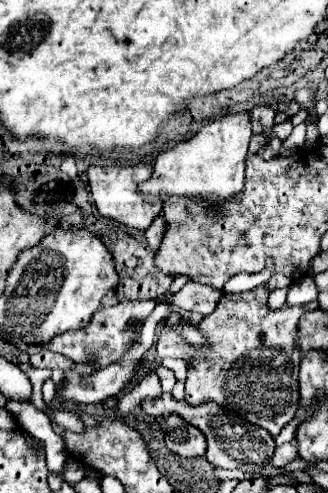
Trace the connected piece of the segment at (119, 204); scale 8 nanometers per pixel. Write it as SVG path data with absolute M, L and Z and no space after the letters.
M138 164L138 166L90 166L88 172L88 186L92 194L92 204L98 208L98 212L104 218L116 220L124 226L130 226L134 230L146 230L152 220L162 212L162 202L156 200L156 196L142 194L138 190L138 184L150 178L150 166Z

